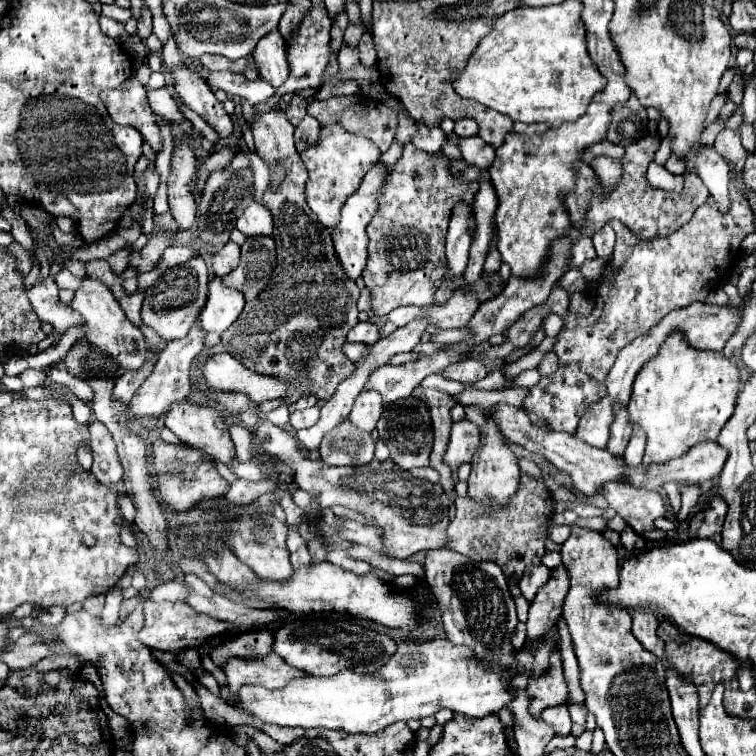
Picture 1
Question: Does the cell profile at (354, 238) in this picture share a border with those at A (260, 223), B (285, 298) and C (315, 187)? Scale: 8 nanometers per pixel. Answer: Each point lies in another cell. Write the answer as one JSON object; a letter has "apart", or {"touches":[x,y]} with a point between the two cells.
{"A":"apart","B":{"touches":[338,260]},"C":{"touches":[352,193]}}

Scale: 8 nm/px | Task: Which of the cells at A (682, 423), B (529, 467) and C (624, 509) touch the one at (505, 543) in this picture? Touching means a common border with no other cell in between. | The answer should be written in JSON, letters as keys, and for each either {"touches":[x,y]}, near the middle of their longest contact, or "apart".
{"A":"apart","B":{"touches":[532,477]},"C":"apart"}

